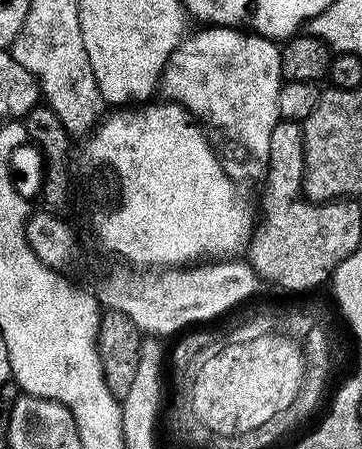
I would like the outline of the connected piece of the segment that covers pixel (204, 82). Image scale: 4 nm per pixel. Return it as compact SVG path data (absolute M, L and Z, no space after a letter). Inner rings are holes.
M201 27L198 33L190 32L181 46L173 52L171 59L161 72L159 93L164 100L181 105L186 113L210 130L218 129L229 141L241 148L245 157L224 162L225 172L234 179L241 177L260 178L269 162L271 131L279 120L279 91L283 84L281 76L281 50L276 40L260 37L255 31L241 27Z

